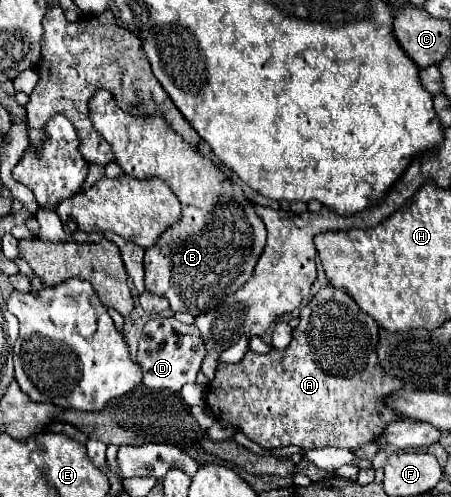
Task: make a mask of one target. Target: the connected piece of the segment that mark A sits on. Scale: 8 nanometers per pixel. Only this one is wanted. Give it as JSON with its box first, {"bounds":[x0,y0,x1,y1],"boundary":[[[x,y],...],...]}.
{"bounds":[206,285,406,451],"boundary":[[[328,285],[320,289],[300,311],[300,325],[294,329],[294,339],[288,349],[270,349],[268,353],[248,351],[236,365],[218,363],[216,379],[208,387],[206,405],[212,415],[240,429],[250,441],[264,449],[288,445],[314,449],[330,445],[354,451],[364,443],[378,439],[384,425],[390,425],[402,417],[398,411],[392,413],[392,409],[384,405],[396,391],[404,389],[406,383],[398,377],[388,377],[384,369],[380,369],[376,357],[378,329],[380,327],[376,321],[368,317],[348,293]]]}

